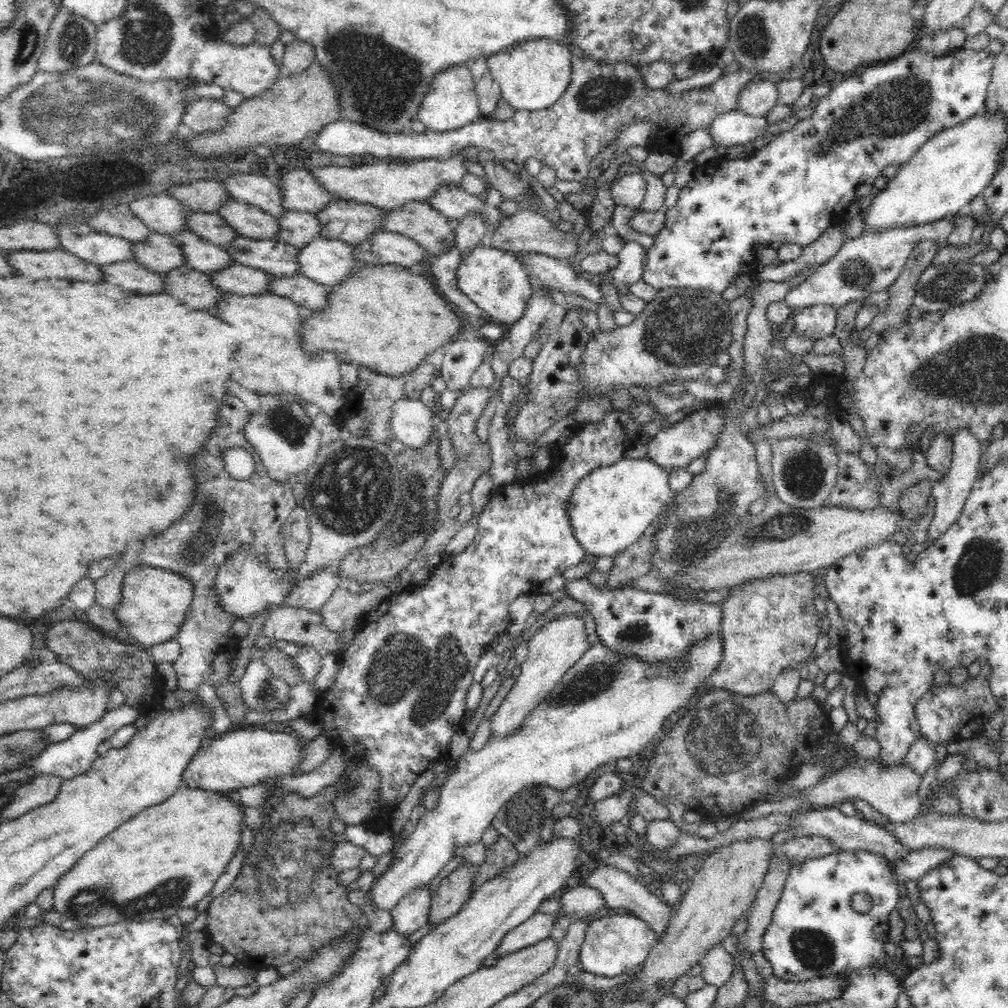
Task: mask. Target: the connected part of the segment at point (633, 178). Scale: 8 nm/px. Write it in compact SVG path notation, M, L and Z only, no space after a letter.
M626 174L616 178L610 188L615 204L638 210L645 200L647 181L642 174Z

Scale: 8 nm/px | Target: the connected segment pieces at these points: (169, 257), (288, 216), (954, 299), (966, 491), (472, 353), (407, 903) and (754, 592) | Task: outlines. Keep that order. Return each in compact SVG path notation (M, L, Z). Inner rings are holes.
M151 230L150 236L132 246L134 259L151 272L164 275L185 264L180 245L174 243L172 235Z
M288 211L278 221L280 232L276 238L296 248L302 249L320 236L320 221L314 213Z
M950 262L937 266L932 263L917 281L914 300L912 304L918 306L923 312L946 312L952 306L960 306L972 298L976 298L987 286L987 270L989 267L980 263Z
M970 425L960 427L953 434L953 460L951 469L945 477L942 477L932 487L932 495L935 497L936 505L933 518L924 536L928 546L930 547L944 532L946 532L952 524L956 523L958 517L962 514L964 505L971 493L973 484L976 482L978 475L978 464L980 464L980 456L983 454L980 449L981 442L978 441L976 435L970 431Z
M456 338L448 344L441 364L441 376L446 382L446 388L438 394L443 409L451 409L471 389L471 378L482 364L487 354L486 348L487 341L484 338Z
M427 885L424 889L415 889L415 892L400 900L391 910L393 929L398 934L406 935L420 930L429 922L432 896L430 885Z
M795 572L790 574L780 574L770 575L764 577L763 579L752 579L749 581L744 581L741 585L734 585L729 588L729 594L725 600L718 603L720 611L722 611L722 626L719 630L720 637L722 637L722 662L718 665L718 668L712 672L710 676L709 684L710 687L715 687L716 689L723 689L726 691L734 692L738 695L752 696L762 693L769 693L773 689L776 678L787 669L796 669L800 671L800 664L805 661L810 661L811 665L815 664L814 648L818 638L821 636L821 614L814 606L814 588L816 588L816 582L814 581L814 575L816 572Z

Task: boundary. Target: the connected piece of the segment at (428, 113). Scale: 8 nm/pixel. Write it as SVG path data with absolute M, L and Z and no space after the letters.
M466 65L454 66L436 75L416 116L429 132L451 132L451 130L473 124L474 121L481 118L479 99L471 70Z

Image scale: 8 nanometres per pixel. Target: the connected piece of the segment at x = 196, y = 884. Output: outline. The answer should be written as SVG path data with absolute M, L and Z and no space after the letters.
M188 786L178 788L164 802L137 812L130 820L124 821L114 832L97 842L94 848L85 852L84 856L81 856L81 859L68 872L65 872L52 888L54 889L52 910L59 913L63 919L71 918L72 920L77 920L81 927L99 927L132 920L136 922L142 922L142 920L167 920L170 916L174 916L179 908L194 907L204 897L208 897L208 894L215 886L214 883L224 872L240 844L240 826L242 826L243 822L245 822L244 815L240 811L240 807L238 807L238 801L236 803L229 801L221 794L216 794L215 791L193 789Z

